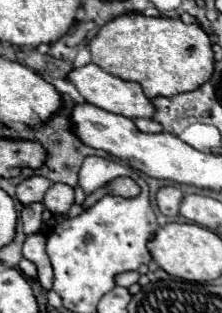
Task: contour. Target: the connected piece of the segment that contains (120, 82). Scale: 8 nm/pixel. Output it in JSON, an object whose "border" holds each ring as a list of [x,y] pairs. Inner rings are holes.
{"border":[[[89,63],[89,65],[83,65],[83,67],[75,67],[73,71],[67,73],[67,81],[71,81],[77,87],[77,91],[85,97],[87,103],[91,103],[95,107],[101,107],[105,111],[119,113],[119,115],[125,115],[129,119],[137,119],[137,117],[151,119],[153,113],[155,113],[153,103],[145,97],[145,93],[143,93],[139,83],[131,83],[131,81],[125,81],[125,79],[119,79],[119,77],[103,71],[95,63]]]}

